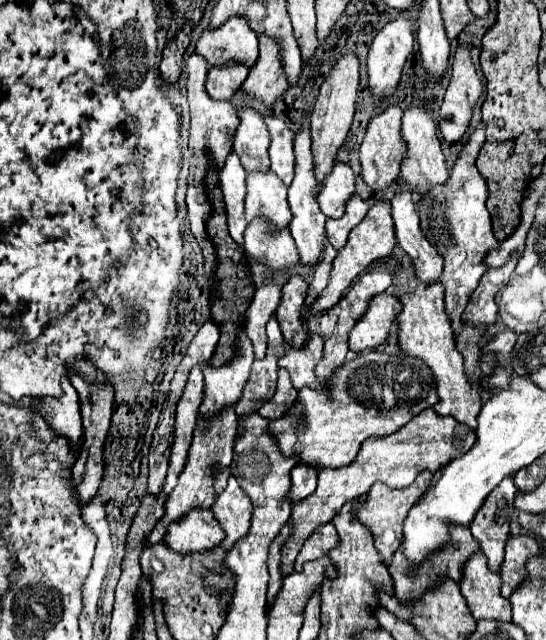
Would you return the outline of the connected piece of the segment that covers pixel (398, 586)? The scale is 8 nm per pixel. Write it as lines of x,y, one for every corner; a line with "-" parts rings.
451,525
451,541
447,541
447,545
443,549
437,549
431,557
427,557
427,561
423,561
423,565
419,565
419,569
415,569
415,573
407,573
407,563
403,561
403,547
399,547
393,555
393,561
389,565
389,573
393,577
395,583
395,595
399,597
399,601
409,601
409,599
417,599
421,597
429,587
437,585
443,577
451,577
457,583
461,581
461,567
465,565
465,561
477,553
479,543
475,541
475,537
471,535
469,527
463,525

